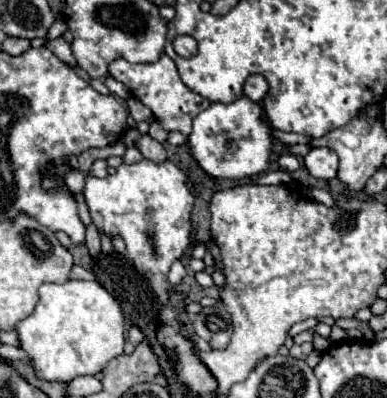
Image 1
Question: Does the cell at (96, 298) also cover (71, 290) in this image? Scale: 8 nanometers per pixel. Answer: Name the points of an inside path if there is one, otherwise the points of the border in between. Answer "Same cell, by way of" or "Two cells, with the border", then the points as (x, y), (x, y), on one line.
Same cell, by way of (84, 294)

